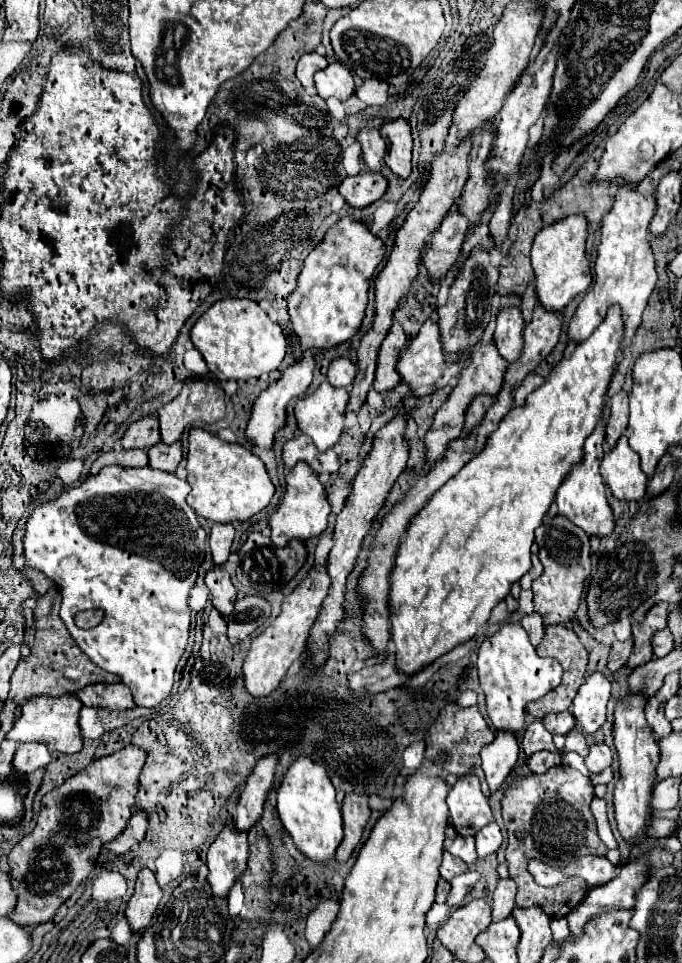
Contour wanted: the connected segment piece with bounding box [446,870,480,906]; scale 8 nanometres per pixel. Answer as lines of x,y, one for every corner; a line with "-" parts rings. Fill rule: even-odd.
468,870
468,872
452,878
452,882
450,882
452,884
452,890
448,894
446,904
448,906
460,906
464,902
466,894
476,886
478,880
480,880
480,874
476,870

